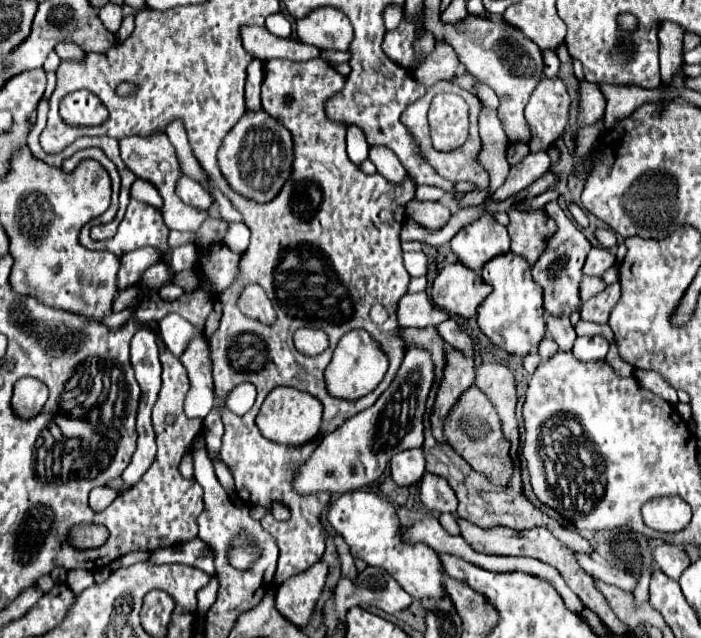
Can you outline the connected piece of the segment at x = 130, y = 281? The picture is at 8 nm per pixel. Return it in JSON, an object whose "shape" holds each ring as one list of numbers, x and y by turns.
{"shape":[[143,248,143,250,133,250,121,258,121,268,119,268,119,278,117,278,117,288,127,290,131,286,139,286,141,278,147,268,153,264,161,262,163,254,157,248]]}

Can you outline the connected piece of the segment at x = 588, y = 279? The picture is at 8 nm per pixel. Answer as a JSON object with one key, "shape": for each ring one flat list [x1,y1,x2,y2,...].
{"shape":[[585,276,581,280,581,300,589,300,591,296,603,292,607,288,607,284,601,278,593,278,593,276]]}

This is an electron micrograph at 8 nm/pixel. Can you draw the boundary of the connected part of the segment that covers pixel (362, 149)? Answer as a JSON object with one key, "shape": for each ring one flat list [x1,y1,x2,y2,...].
{"shape":[[359,126,347,128,347,154,353,164,361,164,369,154,369,144,365,140,365,134,361,134]]}

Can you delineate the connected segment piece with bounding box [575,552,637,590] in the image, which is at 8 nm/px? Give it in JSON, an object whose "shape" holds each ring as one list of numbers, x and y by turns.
{"shape":[[575,552,575,560,577,564,593,578,603,580,607,584,619,586,621,590,633,590,637,586,637,578,631,576,625,570,619,570,615,566,611,566,605,558,601,558,597,552,591,554,583,554,583,552]]}

